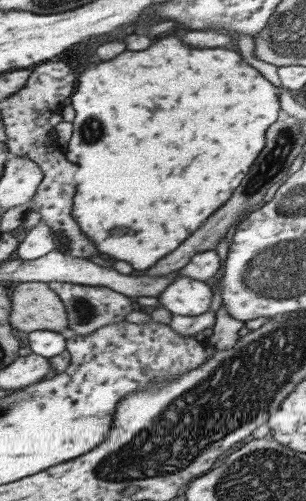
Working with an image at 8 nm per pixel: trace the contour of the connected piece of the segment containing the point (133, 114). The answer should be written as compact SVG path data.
M167 36L159 42L155 42L147 50L141 50L141 52L127 50L109 62L99 62L99 64L89 66L79 76L76 92L71 98L71 105L75 106L75 110L77 110L77 120L75 120L75 134L69 143L69 152L67 152L69 158L67 160L81 164L85 170L89 168L91 170L89 174L93 174L93 172L101 174L101 180L105 180L105 184L103 182L99 184L99 178L91 176L91 180L81 184L81 188L75 196L73 216L79 220L79 226L83 228L83 232L89 234L89 238L97 244L97 248L101 252L105 252L117 260L131 262L135 266L135 270L147 270L147 268L155 266L161 258L165 258L173 250L181 247L181 244L211 214L215 214L239 188L239 184L249 174L251 166L255 164L255 160L259 158L259 154L263 152L263 148L267 144L265 142L267 130L279 118L279 112L281 112L279 97L281 97L282 91L283 88L273 86L259 70L255 70L251 64L247 64L241 54L237 54L233 50L225 50L225 48L203 48L203 50L193 48L193 46L189 48L179 36Z

